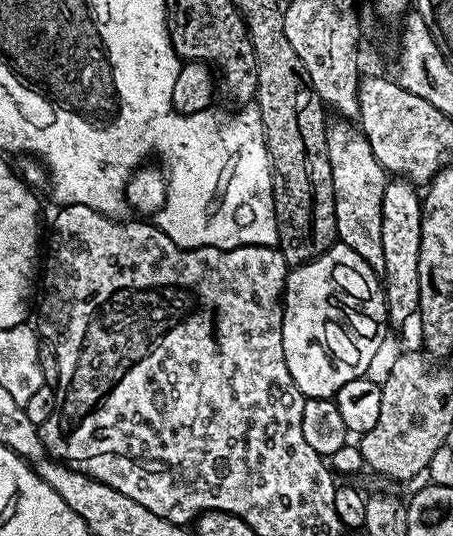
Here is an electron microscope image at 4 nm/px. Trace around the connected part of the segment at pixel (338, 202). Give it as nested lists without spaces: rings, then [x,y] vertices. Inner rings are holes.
[[[332,120],[326,128],[326,156],[330,160],[330,176],[334,184],[334,216],[336,236],[343,245],[354,248],[370,268],[380,272],[382,260],[382,196],[389,175],[378,164],[370,140],[352,120]]]

